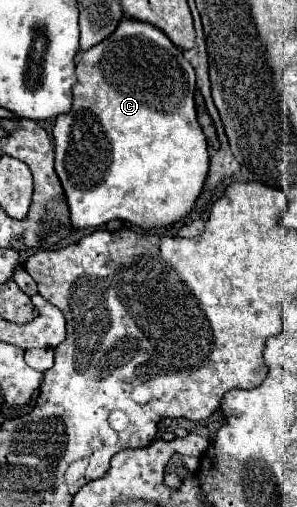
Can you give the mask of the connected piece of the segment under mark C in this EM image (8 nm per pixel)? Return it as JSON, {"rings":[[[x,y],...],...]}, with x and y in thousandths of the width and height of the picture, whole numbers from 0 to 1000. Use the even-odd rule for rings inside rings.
{"rings":[[[414,36],[414,43],[367,71],[367,79],[259,110],[259,166],[246,170],[246,209],[226,225],[192,229],[192,241],[178,249],[178,276],[185,276],[185,339],[212,363],[226,402],[239,414],[239,442],[253,450],[333,450],[367,434],[428,434],[475,450],[529,450],[582,442],[650,414],[704,335],[697,276],[670,249],[657,217],[657,138],[616,114],[616,103],[529,51],[502,43],[468,43],[455,36]]]}

